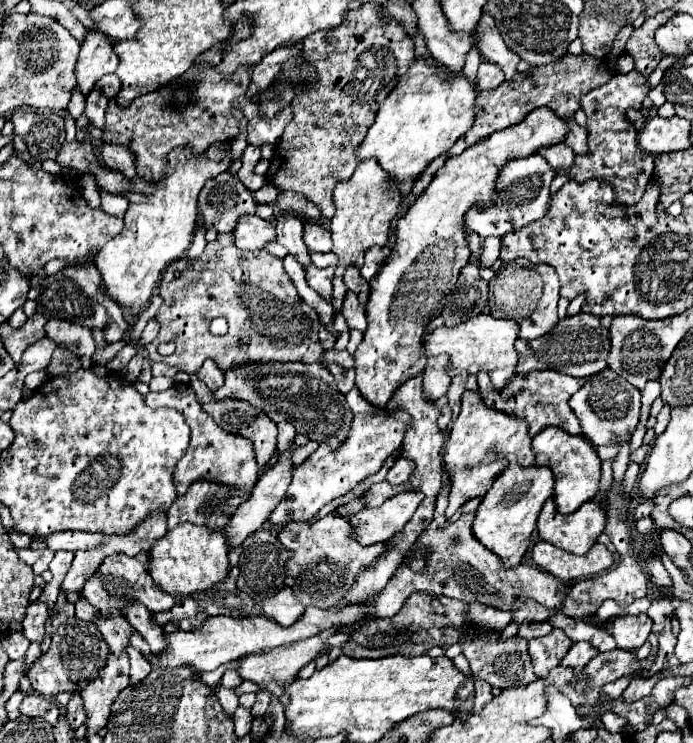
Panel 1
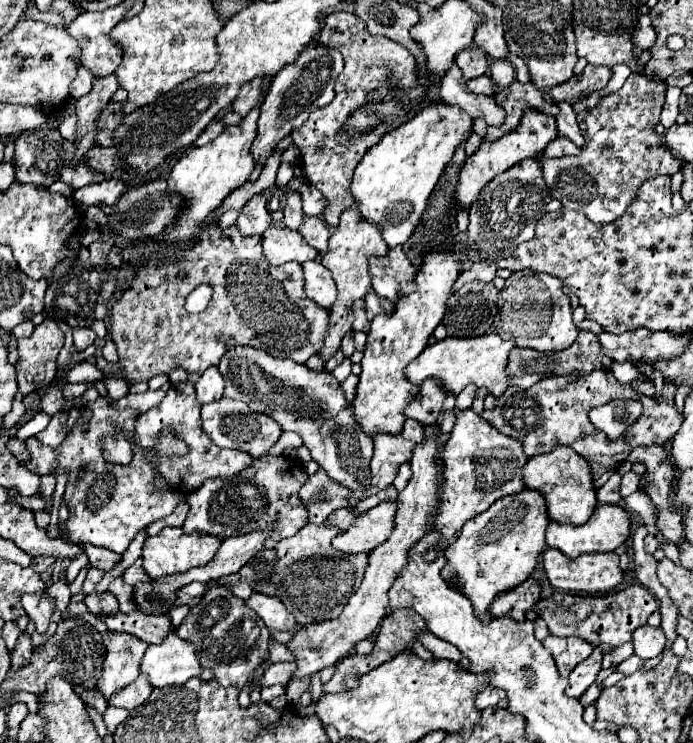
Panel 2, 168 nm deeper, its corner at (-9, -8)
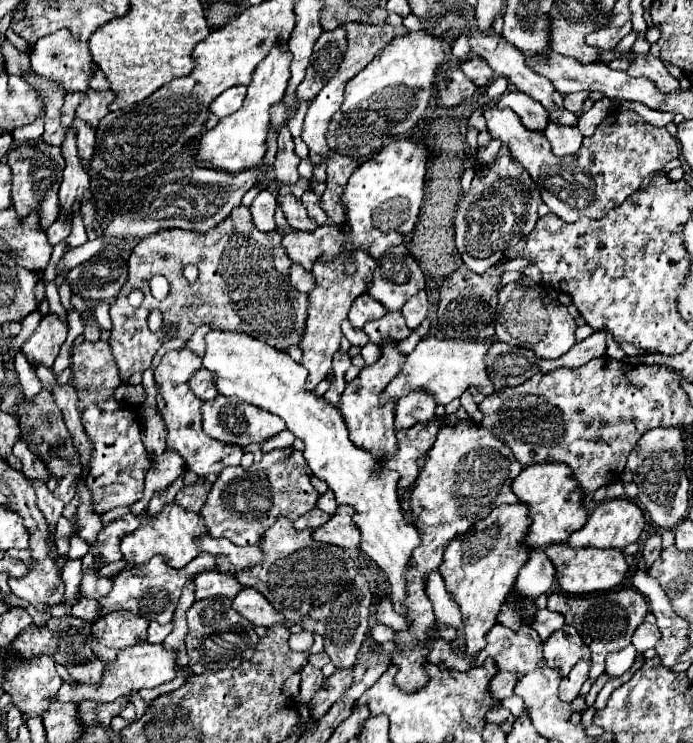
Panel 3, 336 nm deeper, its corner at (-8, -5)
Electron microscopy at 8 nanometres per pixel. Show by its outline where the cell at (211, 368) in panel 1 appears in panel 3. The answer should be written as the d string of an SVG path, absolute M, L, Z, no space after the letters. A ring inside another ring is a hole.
M198 369L198 373L190 379L190 389L194 391L196 397L200 397L202 401L210 401L218 395L218 389L216 389L216 379L214 379L214 373L208 371L208 369Z

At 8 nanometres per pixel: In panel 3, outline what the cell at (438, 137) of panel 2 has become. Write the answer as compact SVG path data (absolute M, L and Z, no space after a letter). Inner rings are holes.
M398 139L374 153L370 159L366 159L348 179L348 185L342 195L342 203L346 205L346 227L350 227L350 237L354 247L366 249L372 257L384 255L390 247L396 247L404 241L404 237L414 229L418 211L424 201L424 183L426 183L426 165L430 161L432 151L426 143L418 139Z

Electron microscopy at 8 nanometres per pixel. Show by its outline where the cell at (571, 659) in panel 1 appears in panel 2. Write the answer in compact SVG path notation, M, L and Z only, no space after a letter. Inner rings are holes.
M595 648L593 654L587 660L583 660L579 664L579 668L575 668L569 674L569 686L565 690L565 694L569 698L581 698L583 692L589 688L589 684L595 682L597 672L601 670L601 658L603 658L603 654L599 652L599 648Z

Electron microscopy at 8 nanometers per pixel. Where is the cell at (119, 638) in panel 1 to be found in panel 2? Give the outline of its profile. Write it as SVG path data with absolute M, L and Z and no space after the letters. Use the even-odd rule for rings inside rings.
M97 592L85 596L85 604L91 614L115 614L119 612L119 602L111 592Z

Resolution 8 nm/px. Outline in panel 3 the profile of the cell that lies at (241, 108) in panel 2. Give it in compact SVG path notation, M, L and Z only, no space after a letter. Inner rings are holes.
M238 85L234 89L228 89L226 93L222 93L222 95L218 95L214 99L212 113L218 115L218 117L228 117L228 115L236 113L242 107L244 97L246 97L246 87L244 85Z

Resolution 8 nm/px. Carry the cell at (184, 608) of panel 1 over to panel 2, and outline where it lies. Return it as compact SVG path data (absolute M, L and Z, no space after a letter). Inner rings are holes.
M139 610L123 614L117 612L115 616L97 616L109 630L133 634L147 644L161 644L163 638L171 632L171 618L169 616L147 616Z

